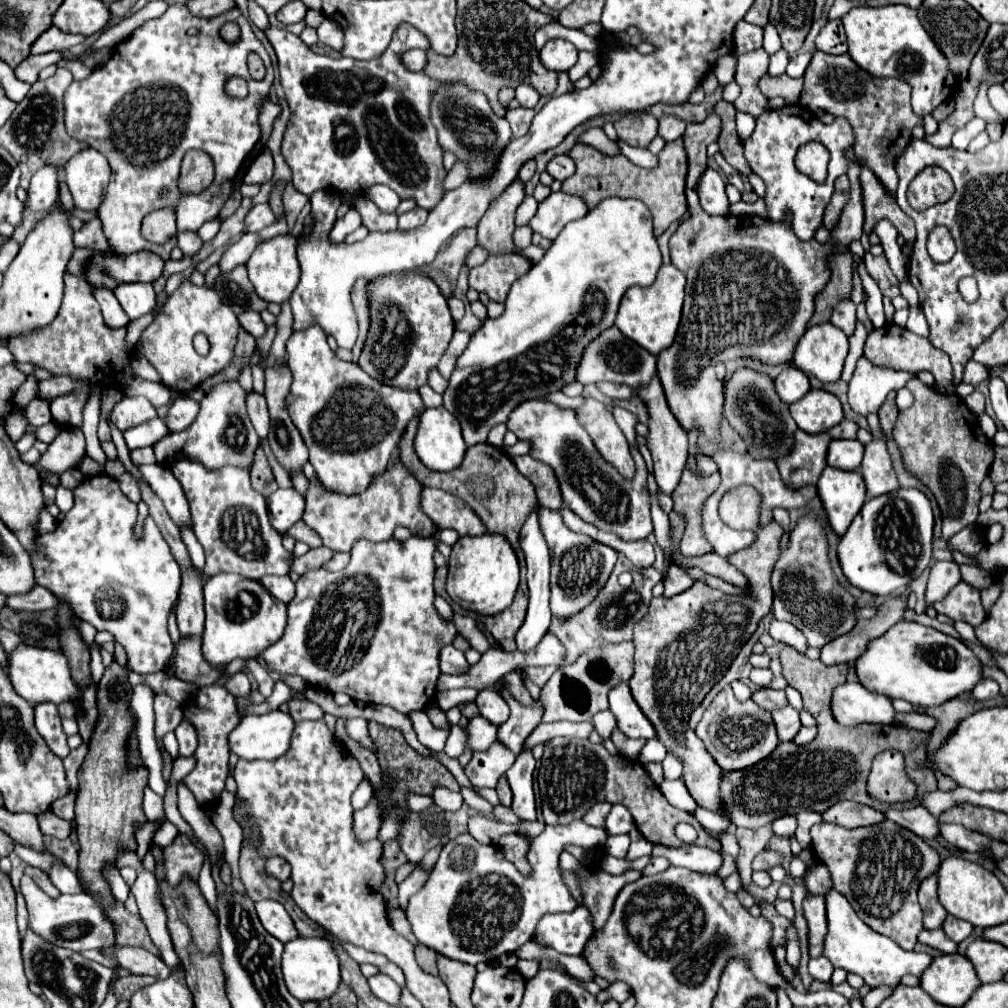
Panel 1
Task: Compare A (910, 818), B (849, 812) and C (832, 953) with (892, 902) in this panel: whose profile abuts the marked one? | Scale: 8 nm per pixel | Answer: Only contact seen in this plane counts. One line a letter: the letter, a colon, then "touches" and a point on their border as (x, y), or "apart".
A: touches (904, 827)
B: touches (852, 827)
C: touches (869, 925)

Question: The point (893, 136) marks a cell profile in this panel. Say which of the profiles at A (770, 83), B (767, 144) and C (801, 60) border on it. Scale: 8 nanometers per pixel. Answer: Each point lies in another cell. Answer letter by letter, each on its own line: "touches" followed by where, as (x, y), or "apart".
A: touches (801, 90)
B: touches (850, 126)
C: touches (807, 65)

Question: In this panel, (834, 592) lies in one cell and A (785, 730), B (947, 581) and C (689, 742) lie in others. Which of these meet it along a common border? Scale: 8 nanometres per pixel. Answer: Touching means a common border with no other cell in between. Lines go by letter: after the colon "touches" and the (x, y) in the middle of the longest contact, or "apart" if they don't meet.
A: apart
B: apart
C: touches (770, 580)

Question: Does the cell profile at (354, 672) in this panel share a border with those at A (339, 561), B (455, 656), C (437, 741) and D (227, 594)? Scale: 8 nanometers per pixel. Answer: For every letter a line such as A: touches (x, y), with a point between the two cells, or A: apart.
A: touches (342, 569)
B: touches (438, 656)
C: touches (416, 711)
D: touches (281, 634)

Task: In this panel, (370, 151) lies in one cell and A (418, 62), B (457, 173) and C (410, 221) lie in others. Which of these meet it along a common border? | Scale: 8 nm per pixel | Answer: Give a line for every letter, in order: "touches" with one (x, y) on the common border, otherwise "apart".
A: touches (404, 65)
B: touches (442, 183)
C: touches (422, 207)

